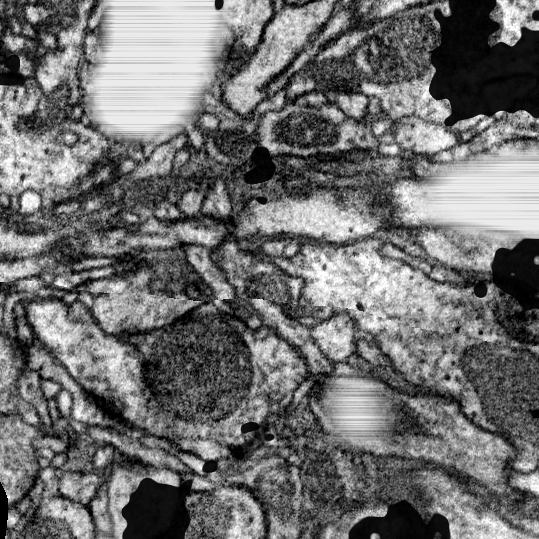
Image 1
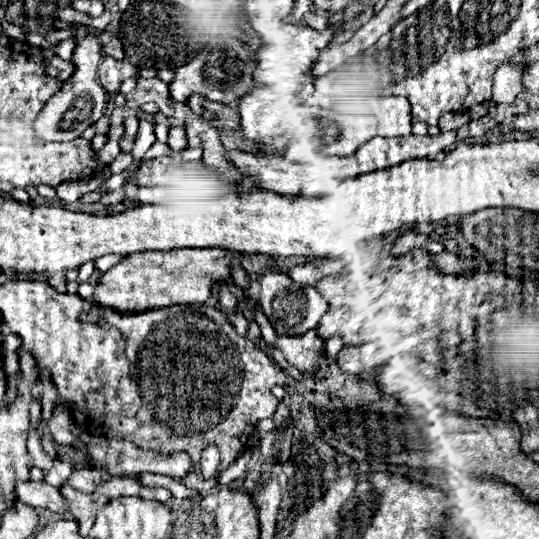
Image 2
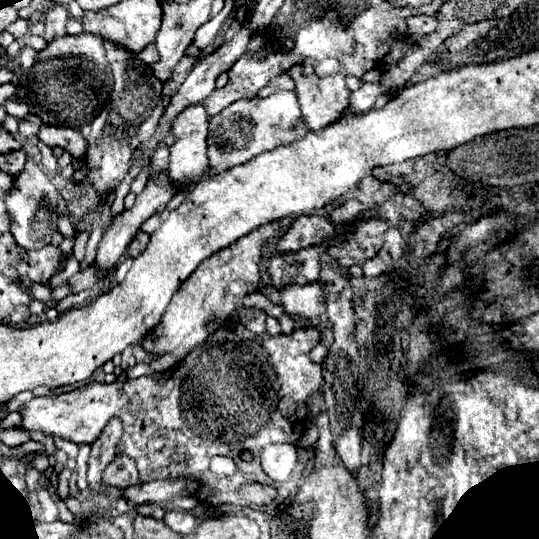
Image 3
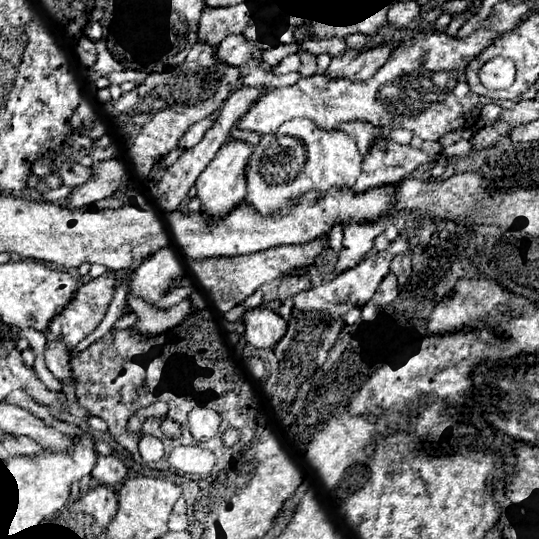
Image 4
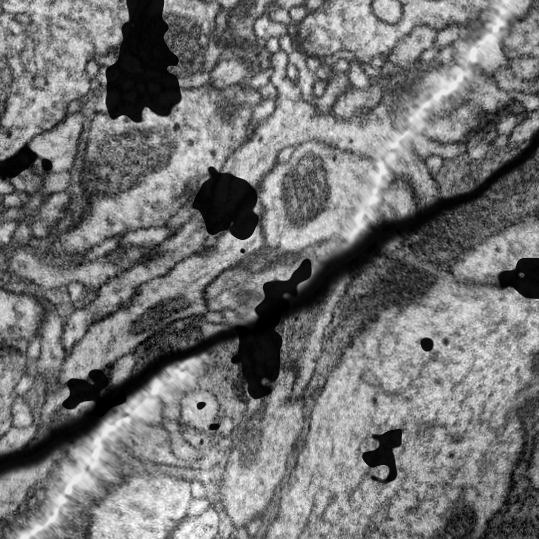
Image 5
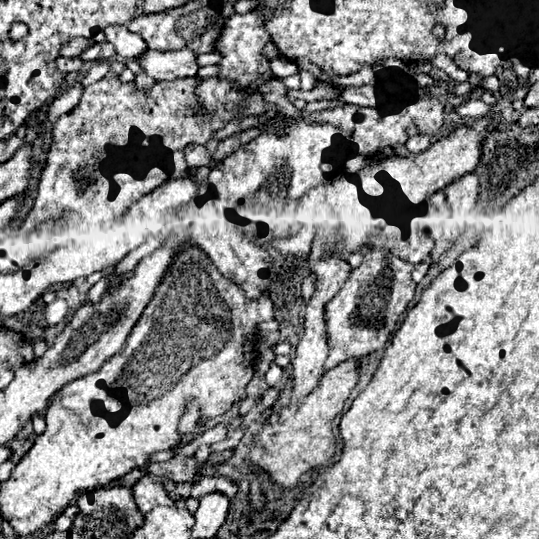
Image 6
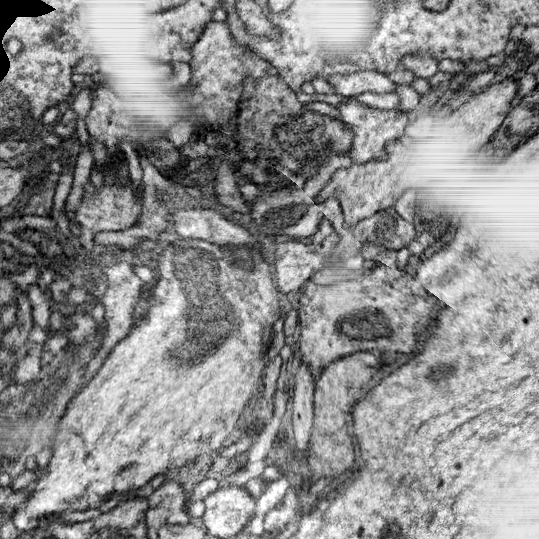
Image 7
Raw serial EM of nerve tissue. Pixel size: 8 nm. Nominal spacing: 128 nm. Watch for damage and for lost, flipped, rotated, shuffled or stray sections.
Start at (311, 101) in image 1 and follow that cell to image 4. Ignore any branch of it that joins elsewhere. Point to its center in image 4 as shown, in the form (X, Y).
(363, 135)

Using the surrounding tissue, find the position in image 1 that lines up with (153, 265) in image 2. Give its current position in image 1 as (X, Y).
(135, 274)

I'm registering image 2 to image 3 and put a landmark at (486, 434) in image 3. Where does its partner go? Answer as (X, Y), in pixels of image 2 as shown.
(409, 521)

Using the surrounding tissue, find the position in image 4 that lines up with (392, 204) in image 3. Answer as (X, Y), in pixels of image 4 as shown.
(399, 268)

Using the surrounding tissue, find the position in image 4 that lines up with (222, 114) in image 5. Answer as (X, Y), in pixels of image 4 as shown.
(198, 97)

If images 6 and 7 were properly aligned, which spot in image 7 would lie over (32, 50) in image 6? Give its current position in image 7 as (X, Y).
(56, 63)

